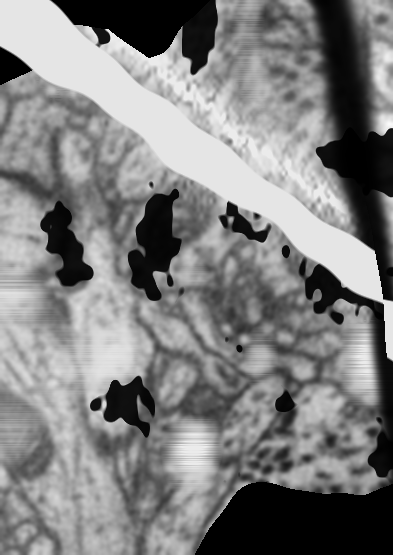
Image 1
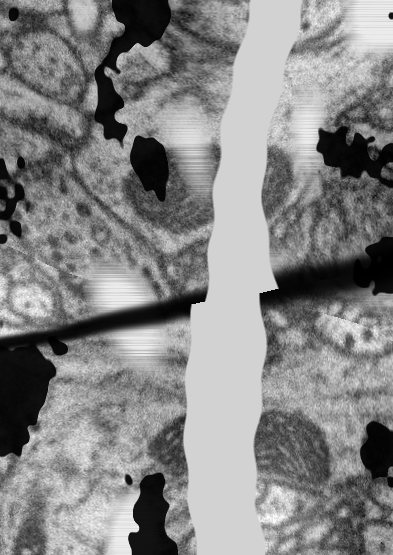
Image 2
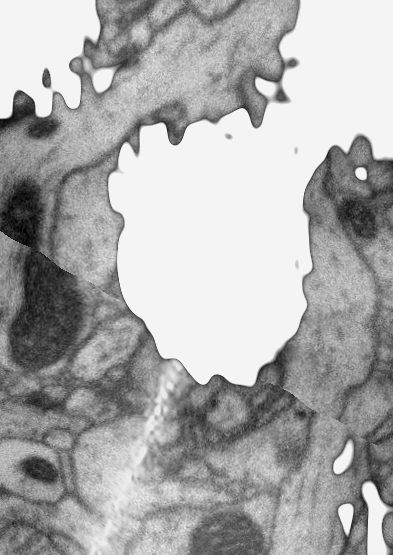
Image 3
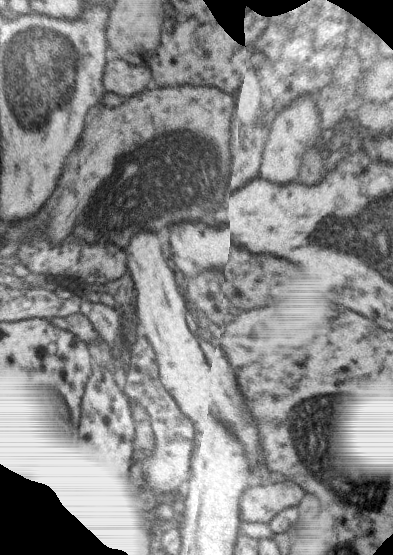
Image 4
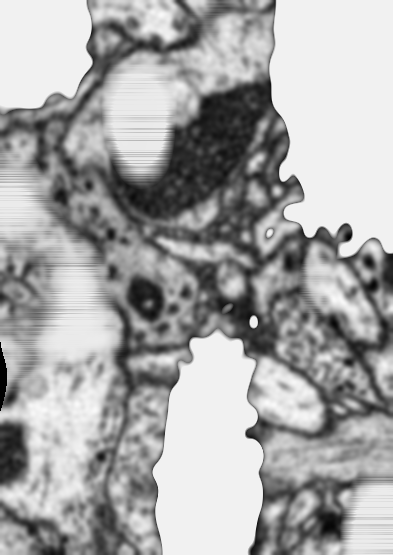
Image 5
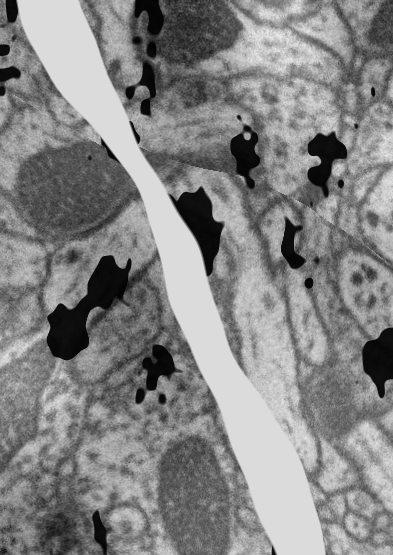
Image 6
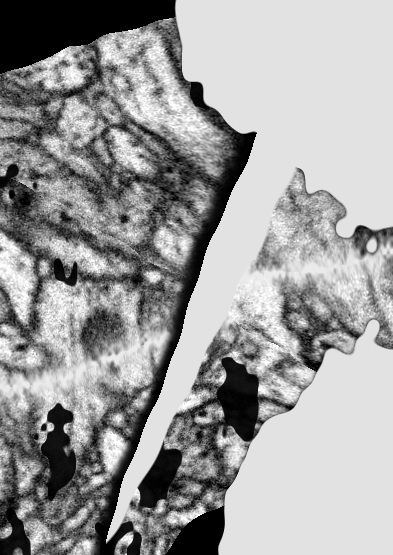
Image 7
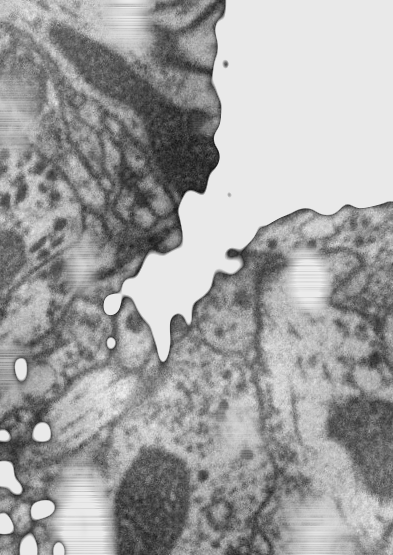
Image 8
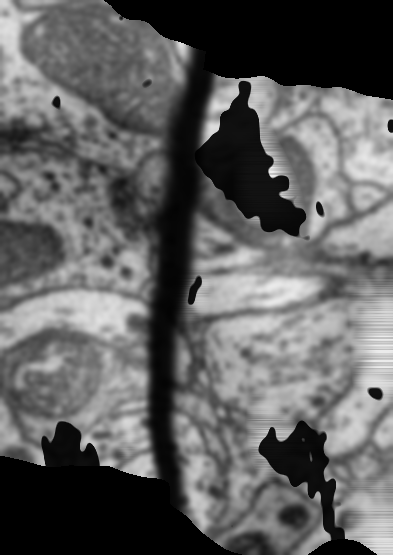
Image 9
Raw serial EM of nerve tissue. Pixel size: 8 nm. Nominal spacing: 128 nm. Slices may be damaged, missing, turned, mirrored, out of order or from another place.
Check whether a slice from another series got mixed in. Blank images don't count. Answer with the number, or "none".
3

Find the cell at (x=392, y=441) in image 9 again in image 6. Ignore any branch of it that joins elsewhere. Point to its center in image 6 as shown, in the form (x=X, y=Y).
(x=327, y=26)

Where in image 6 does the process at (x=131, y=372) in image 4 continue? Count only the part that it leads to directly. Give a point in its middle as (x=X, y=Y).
(x=311, y=344)

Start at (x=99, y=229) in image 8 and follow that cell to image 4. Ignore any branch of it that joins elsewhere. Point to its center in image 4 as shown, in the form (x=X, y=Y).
(x=78, y=323)

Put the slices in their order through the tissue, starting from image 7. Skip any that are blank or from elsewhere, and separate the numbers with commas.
7, 2, 1, 5, 8, 4, 6, 9

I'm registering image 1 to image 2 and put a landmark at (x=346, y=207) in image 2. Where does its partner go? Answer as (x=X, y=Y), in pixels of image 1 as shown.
(x=334, y=347)

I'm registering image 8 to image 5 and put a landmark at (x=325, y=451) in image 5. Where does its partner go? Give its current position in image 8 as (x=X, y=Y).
(x=62, y=459)

